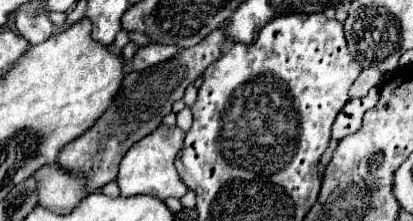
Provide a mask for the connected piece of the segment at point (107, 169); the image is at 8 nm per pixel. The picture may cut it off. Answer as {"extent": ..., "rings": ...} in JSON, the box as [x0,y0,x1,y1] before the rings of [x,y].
{"extent":[57,25,227,191],"rings":[[[225,25],[221,29],[215,29],[195,45],[193,49],[181,49],[177,57],[155,65],[153,69],[145,69],[141,73],[129,71],[123,79],[123,87],[117,93],[113,105],[103,113],[101,119],[95,121],[93,129],[89,129],[85,135],[81,135],[77,141],[65,145],[65,149],[59,153],[57,163],[65,165],[65,169],[81,169],[83,173],[89,173],[89,189],[97,191],[105,183],[113,181],[117,177],[119,161],[125,157],[125,153],[143,137],[153,133],[163,117],[171,111],[171,105],[183,97],[183,91],[213,63],[221,57],[223,43],[227,41]]]}

